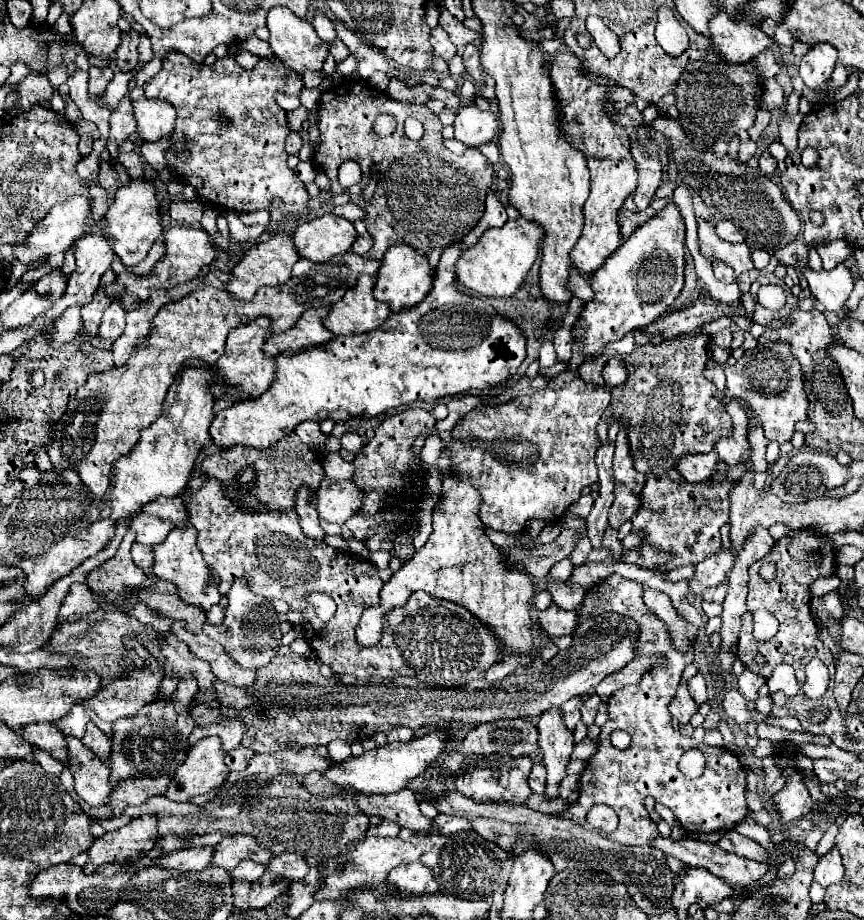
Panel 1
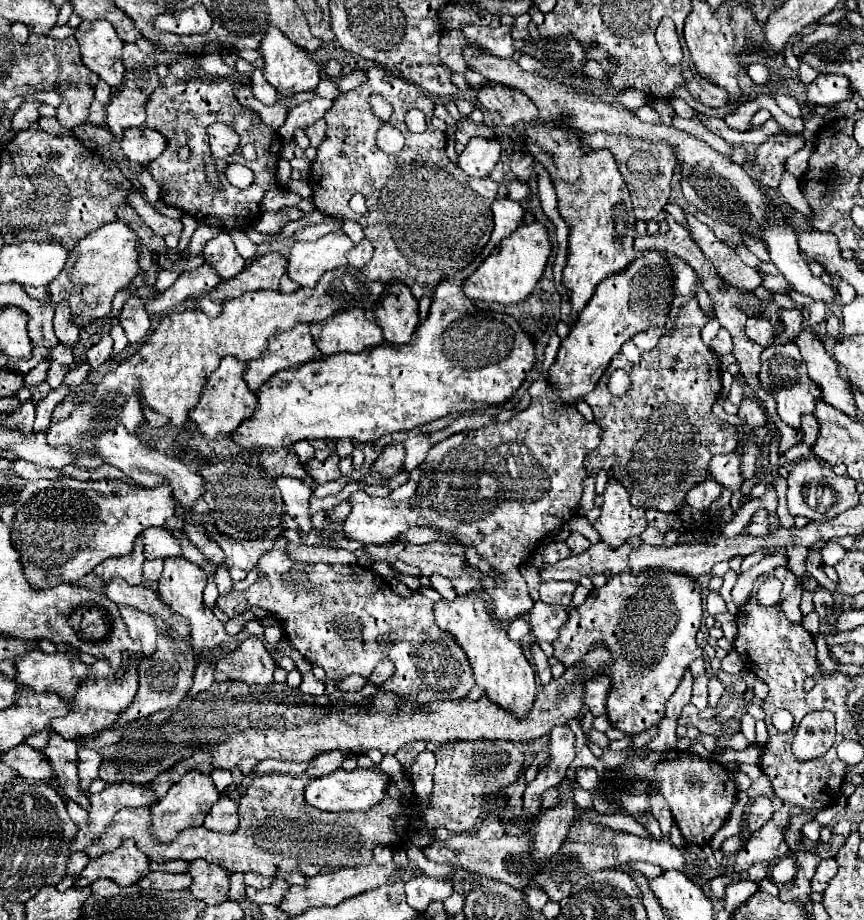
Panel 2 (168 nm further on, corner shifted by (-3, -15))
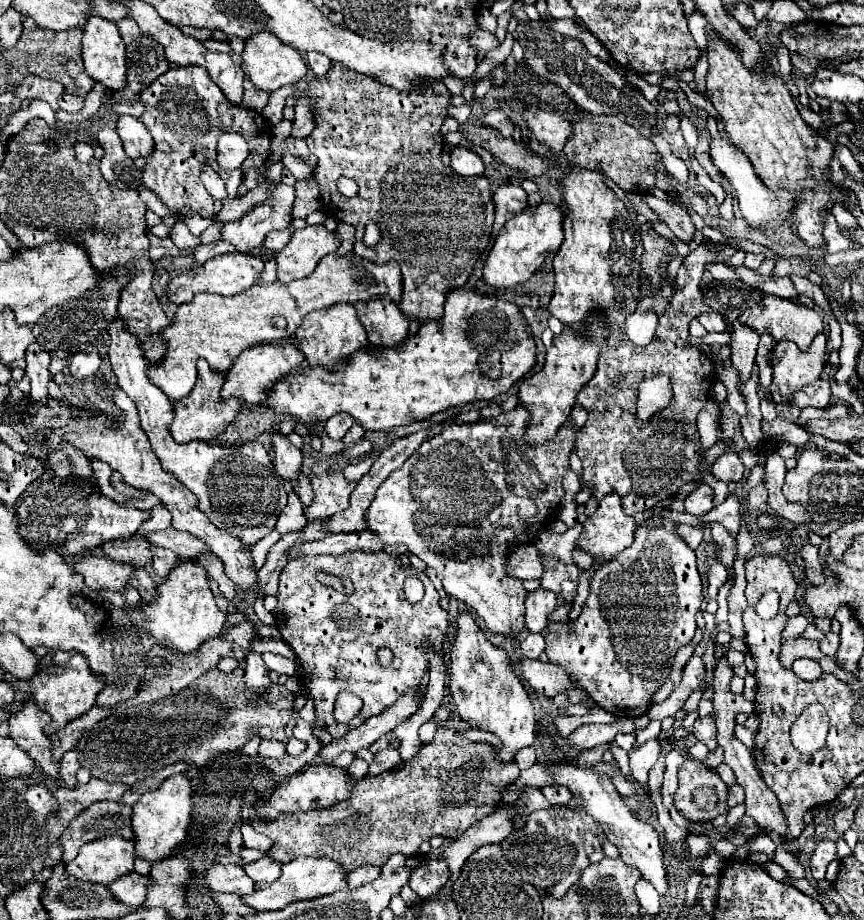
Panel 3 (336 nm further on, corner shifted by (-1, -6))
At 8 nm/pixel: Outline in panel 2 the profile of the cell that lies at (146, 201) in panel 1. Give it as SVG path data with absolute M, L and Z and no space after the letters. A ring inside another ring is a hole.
M124 221L106 223L104 227L84 237L68 253L68 267L64 267L64 271L52 283L44 287L24 287L24 291L30 299L50 305L60 305L62 301L66 301L70 305L72 323L82 329L94 319L106 317L112 309L114 295L120 289L128 287L130 281L138 275L138 247L140 241L136 233L132 233L132 229Z

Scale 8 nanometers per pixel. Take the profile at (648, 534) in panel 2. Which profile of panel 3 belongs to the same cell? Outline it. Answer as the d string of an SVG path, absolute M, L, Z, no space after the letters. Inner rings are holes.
M679 523L677 525L677 533L684 539L686 544L696 550L703 541L704 527L693 527Z

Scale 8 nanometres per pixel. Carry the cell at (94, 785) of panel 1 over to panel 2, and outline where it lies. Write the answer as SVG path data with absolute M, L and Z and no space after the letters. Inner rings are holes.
M50 731L50 741L42 747L42 753L48 757L54 773L56 773L54 777L58 779L64 793L74 803L78 803L82 809L88 809L88 793L82 793L80 783L78 783L76 751L78 751L76 741L68 741L52 731Z

